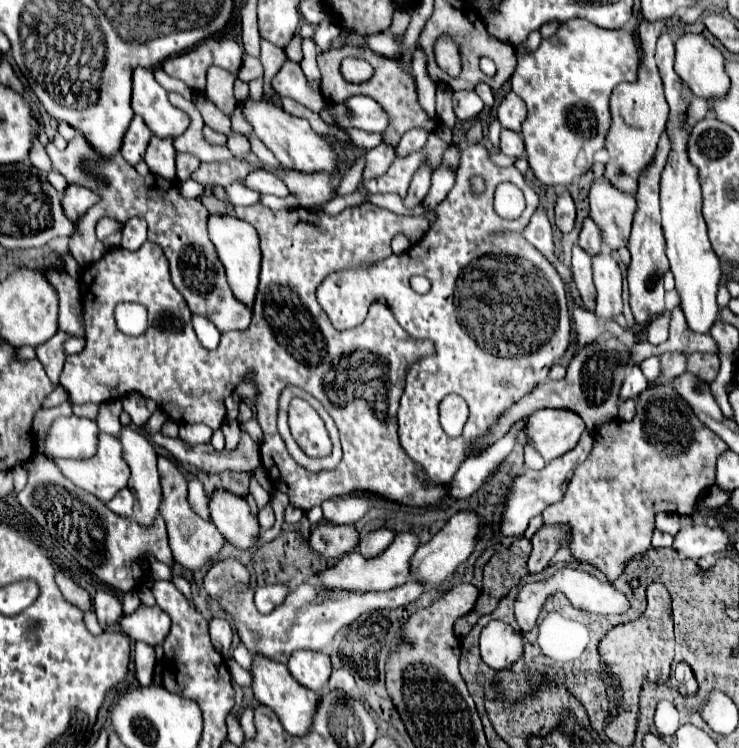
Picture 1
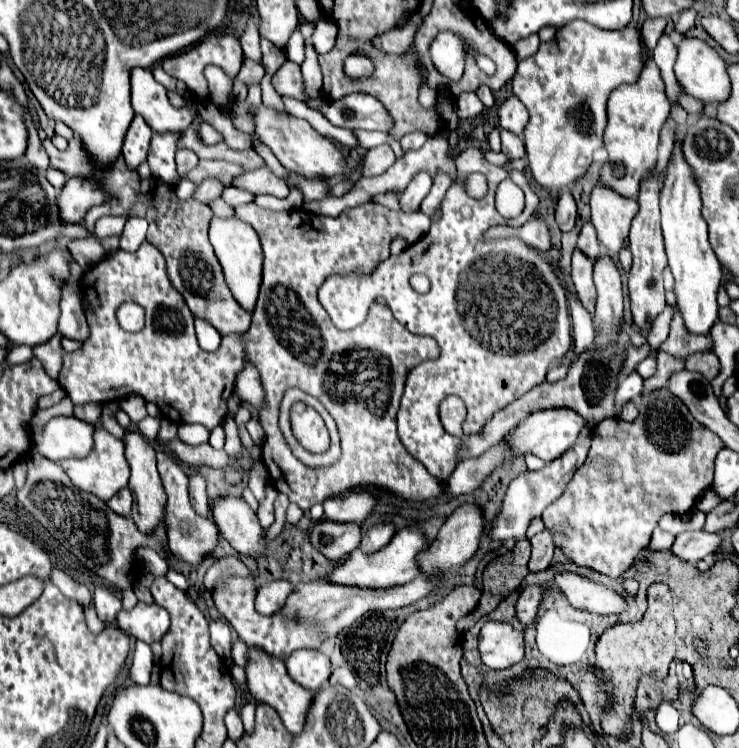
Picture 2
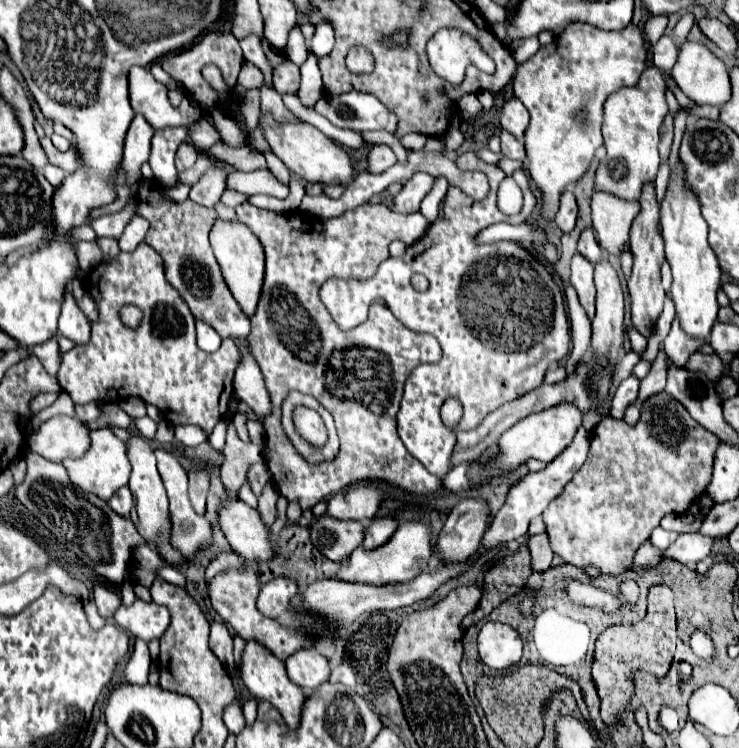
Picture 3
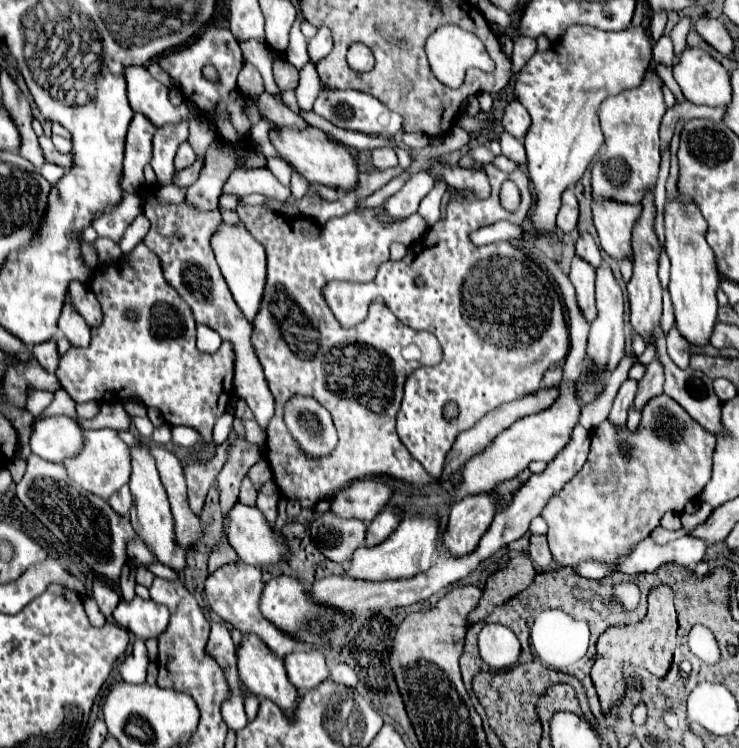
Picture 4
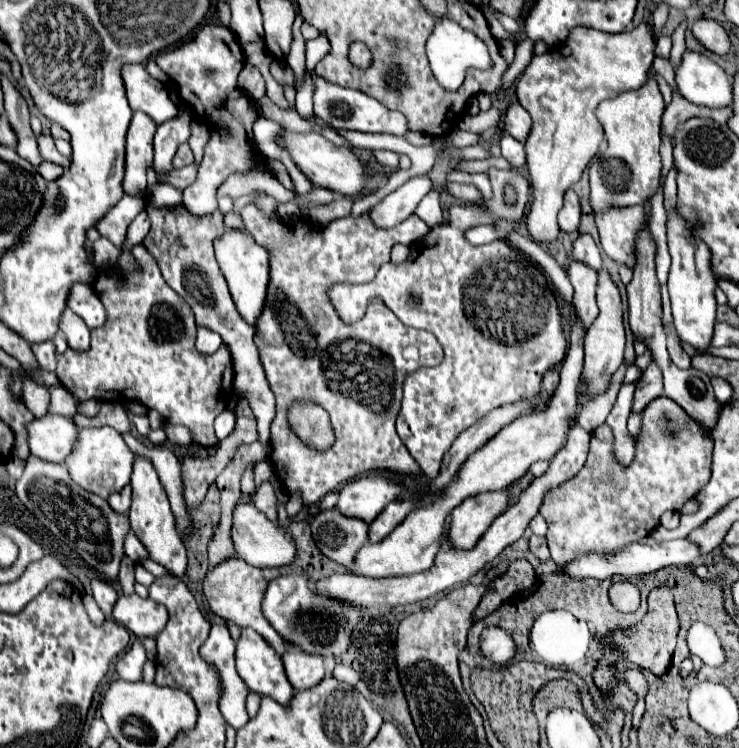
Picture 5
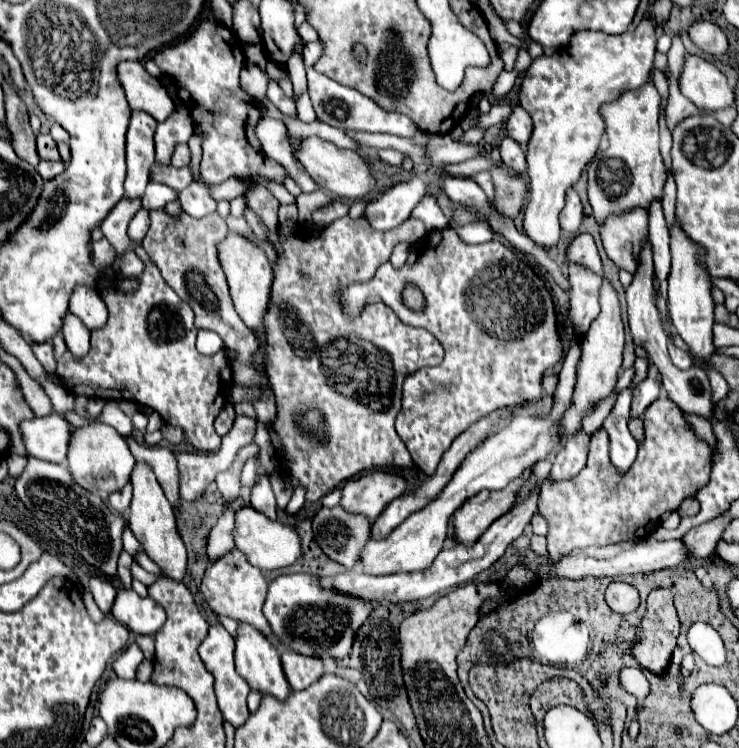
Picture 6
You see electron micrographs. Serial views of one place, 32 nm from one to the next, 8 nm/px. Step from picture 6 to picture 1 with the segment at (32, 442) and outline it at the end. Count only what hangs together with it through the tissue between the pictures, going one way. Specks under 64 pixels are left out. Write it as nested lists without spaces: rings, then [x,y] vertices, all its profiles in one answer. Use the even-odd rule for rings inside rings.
[[[56,418],[44,438],[34,438],[36,452],[48,458],[90,458],[96,452],[98,426],[88,418]]]

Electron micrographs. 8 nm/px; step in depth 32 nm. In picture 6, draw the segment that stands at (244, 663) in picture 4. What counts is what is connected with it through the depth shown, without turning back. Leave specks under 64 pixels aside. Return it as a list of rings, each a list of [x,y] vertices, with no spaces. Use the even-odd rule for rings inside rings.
[[[238,622],[234,658],[236,658],[236,670],[238,670],[238,674],[248,680],[248,684],[250,684],[252,690],[258,690],[262,694],[272,694],[278,700],[284,700],[290,694],[288,682],[286,682],[284,672],[282,672],[282,662],[280,662],[278,650],[274,648],[274,644],[262,632],[256,632],[256,628],[252,628],[250,624],[240,624]]]

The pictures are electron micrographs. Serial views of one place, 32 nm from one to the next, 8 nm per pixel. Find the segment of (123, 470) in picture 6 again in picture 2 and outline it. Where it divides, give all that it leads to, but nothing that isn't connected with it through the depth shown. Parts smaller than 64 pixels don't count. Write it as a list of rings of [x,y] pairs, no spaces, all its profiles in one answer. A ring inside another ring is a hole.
[[[106,430],[94,432],[94,448],[92,448],[90,456],[86,456],[82,460],[62,460],[60,464],[66,470],[72,484],[76,484],[84,492],[96,494],[104,502],[108,502],[120,488],[124,488],[128,484],[128,476],[130,476],[130,468],[128,468],[126,456],[124,456],[124,442],[114,438]]]

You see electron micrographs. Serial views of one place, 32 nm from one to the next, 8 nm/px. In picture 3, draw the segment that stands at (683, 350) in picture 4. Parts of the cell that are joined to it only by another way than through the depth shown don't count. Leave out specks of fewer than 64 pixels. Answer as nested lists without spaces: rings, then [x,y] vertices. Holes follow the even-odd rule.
[[[672,328],[670,334],[668,334],[666,340],[664,340],[664,350],[666,350],[666,354],[670,356],[670,360],[672,360],[676,366],[686,368],[688,356],[698,350],[698,344],[696,344],[692,338],[688,338],[682,330]]]

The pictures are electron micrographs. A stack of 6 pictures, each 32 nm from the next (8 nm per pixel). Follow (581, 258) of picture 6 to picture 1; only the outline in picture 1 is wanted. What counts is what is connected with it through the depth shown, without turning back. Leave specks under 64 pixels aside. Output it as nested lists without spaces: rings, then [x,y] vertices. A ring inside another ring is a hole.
[[[590,218],[584,220],[584,226],[582,226],[580,238],[578,238],[578,246],[580,246],[582,250],[586,250],[590,256],[600,254],[600,250],[602,250],[600,230],[598,230],[598,226],[596,226]]]

